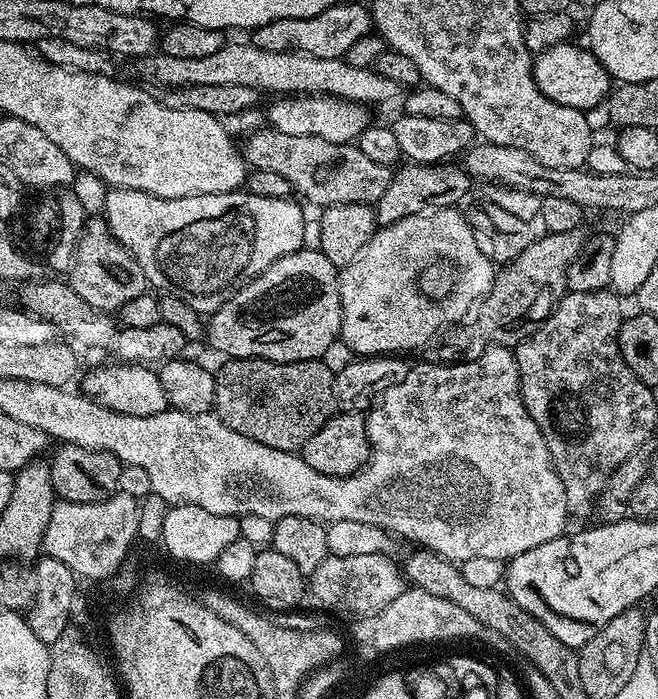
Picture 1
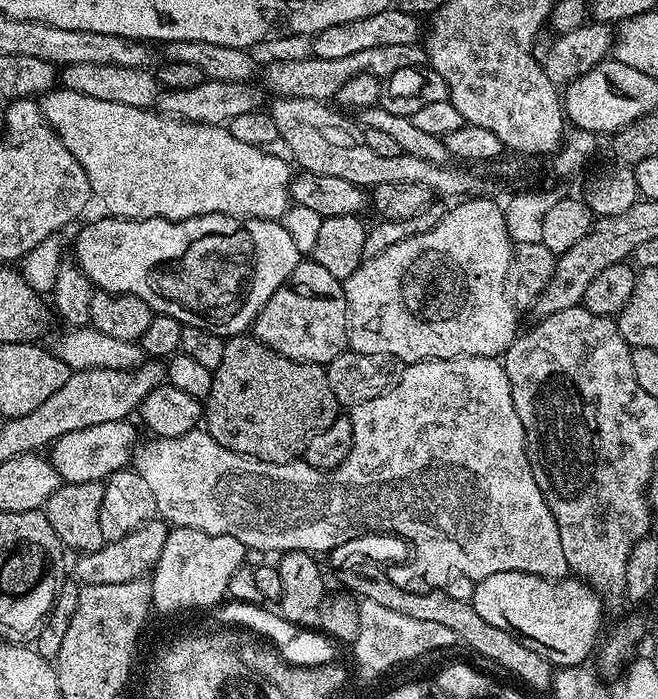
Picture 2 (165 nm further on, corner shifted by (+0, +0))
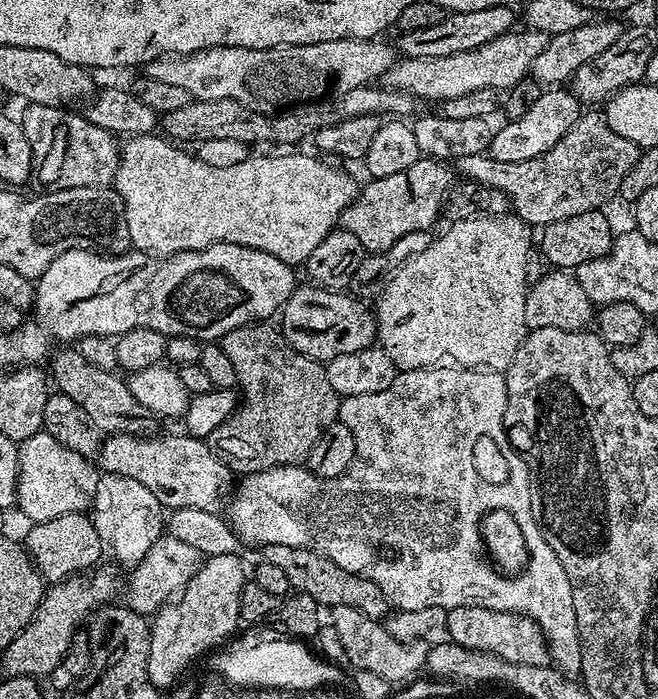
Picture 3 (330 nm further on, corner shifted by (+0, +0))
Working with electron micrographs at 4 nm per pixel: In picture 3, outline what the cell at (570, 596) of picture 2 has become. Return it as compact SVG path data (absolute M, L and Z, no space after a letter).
M458 606L447 611L446 634L451 643L461 644L479 652L489 652L502 657L503 660L526 666L542 666L549 663L550 653L544 631L529 616L522 616L519 612L499 612L478 606Z

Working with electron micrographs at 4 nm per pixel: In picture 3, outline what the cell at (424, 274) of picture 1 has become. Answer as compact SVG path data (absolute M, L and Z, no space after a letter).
M515 214L471 216L451 221L447 227L422 254L414 254L383 285L384 293L374 304L378 346L390 354L400 370L434 368L445 362L466 368L507 369L529 331L526 298L530 287L528 255L534 252L533 229Z

